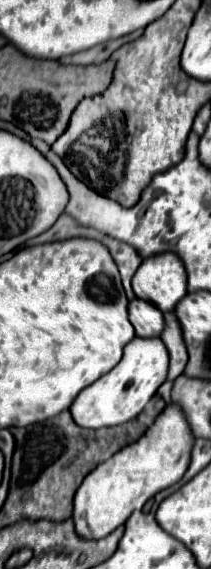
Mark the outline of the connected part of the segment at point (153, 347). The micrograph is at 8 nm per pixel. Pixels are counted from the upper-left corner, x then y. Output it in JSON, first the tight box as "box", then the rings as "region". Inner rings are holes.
{"box":[69,338,169,430],"region":[[[133,338],[123,352],[123,360],[111,372],[107,372],[103,380],[95,380],[91,388],[83,388],[83,392],[79,392],[75,404],[71,404],[69,408],[75,424],[79,424],[81,428],[99,430],[129,422],[143,410],[143,406],[151,400],[157,388],[165,382],[167,366],[169,366],[169,354],[159,338],[155,340]]]}

